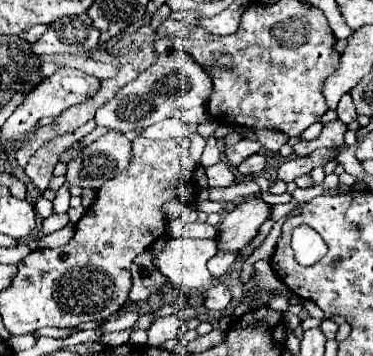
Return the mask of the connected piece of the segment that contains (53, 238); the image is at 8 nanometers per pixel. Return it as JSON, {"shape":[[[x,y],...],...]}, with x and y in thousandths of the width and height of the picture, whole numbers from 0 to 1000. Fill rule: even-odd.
{"shape":[[[182,626],[172,643],[145,649],[139,660],[113,666],[107,677],[97,677],[86,688],[91,688],[91,699],[102,699],[102,694],[118,694],[118,699],[123,694],[166,694],[166,688],[177,688],[193,671],[193,660],[198,660],[198,626]]]}

